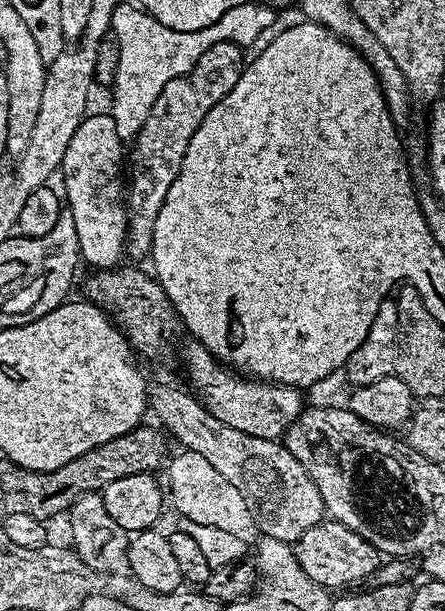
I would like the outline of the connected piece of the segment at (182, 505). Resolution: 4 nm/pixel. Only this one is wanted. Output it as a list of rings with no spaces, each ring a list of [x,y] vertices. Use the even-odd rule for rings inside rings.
[[[183,449],[180,454],[171,457],[168,470],[168,496],[185,520],[197,522],[204,526],[215,526],[218,530],[227,531],[247,544],[255,543],[260,536],[257,520],[244,501],[243,495],[210,462],[205,461],[196,451]]]

